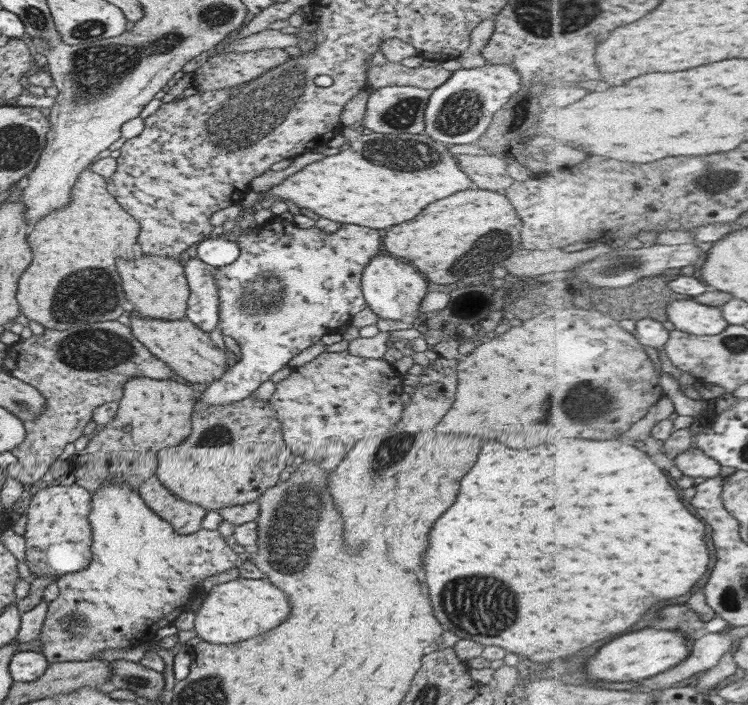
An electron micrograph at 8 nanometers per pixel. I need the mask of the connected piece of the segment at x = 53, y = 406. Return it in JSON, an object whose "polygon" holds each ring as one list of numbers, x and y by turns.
{"polygon":[[116,321,77,323,65,330,45,328,42,335,31,334,27,339,17,340,6,348,3,370,33,386,45,401,37,418,22,421,25,438,10,450,15,462,6,471,26,487,39,485,39,478,61,454,63,446,81,436,93,410,103,403,118,401,122,387,130,379,167,380,175,375,133,338,129,327]]}

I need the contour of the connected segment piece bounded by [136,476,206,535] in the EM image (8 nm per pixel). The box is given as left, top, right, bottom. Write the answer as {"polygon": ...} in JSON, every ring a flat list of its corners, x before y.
{"polygon":[[151,476,143,480,136,492,143,502,177,534,193,534,200,529,206,510,199,505,177,498,156,477]]}

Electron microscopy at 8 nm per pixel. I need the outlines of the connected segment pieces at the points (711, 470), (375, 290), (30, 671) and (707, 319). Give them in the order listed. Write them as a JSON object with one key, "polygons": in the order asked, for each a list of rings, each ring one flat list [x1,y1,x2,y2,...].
{"polygons":[[[694,445,687,452,679,454,674,462,685,476,710,479,721,474,721,464]],[[382,250,371,258,371,261,363,269,361,276,361,296,371,313,383,320,403,320,405,316,413,318,416,323,421,321,419,302,427,292,425,280,419,276,419,272,406,262,397,260]],[[30,650,15,652,9,659,8,676,12,682,33,682,45,672,47,665,41,653]],[[695,298,673,301,667,307,667,315,675,329,695,336,715,336,721,334,730,325,722,314,722,307,699,304]]]}

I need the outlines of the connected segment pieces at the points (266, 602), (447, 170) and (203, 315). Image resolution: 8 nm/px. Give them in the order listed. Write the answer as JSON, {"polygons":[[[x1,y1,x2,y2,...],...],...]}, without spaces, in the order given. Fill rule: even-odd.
{"polygons":[[[238,577,212,586,207,591,203,602,199,602,199,610,189,618,193,619,191,627,195,630,196,636,201,637,203,641,211,642,211,644,235,644,235,642,259,636,259,634,275,628,289,616,289,612,291,612,291,606,287,602,287,596,281,590,277,590,271,581,267,581,267,578,245,579]],[[343,126,340,133,348,142,346,148,343,147,342,150,336,154,325,155,323,159,303,166,303,168,297,172,286,176,280,184,270,187,265,192,254,192,247,189,247,191,242,194,241,201,238,204,242,208,251,207,267,192,272,195,273,199,282,200,283,202,284,200,290,200,298,208,313,210,315,214,319,214,321,218,327,218,327,220,349,222,349,224,367,226,367,228,373,228,373,230,383,230,383,228,387,228,387,226,393,226,393,224,399,224,399,222,405,222,405,220,413,218,413,216,415,216,419,210,423,210,429,202,439,200,439,198,445,198,445,196,449,196,449,194,453,194,453,192,459,192,459,190,467,190,467,188,471,186,469,177,457,167,457,161,455,161,453,155,447,152,447,145,442,142,433,141,424,133,409,134,408,132,400,132,392,141,389,141,379,132,363,132,361,135,357,134,356,136,353,133,352,126],[372,148,385,148,385,150,389,150,389,148,407,148,407,150,409,150,409,148,411,148,411,150,409,150,409,152,411,152,411,160,416,163,418,168,425,168,425,170,417,170,417,172,393,172,393,169,409,171,407,170,409,167,399,167,393,159,391,161,388,158,386,159,386,157,386,162,375,159,373,157,375,152,370,151]],[[189,258,184,266,184,278,189,289,185,319,205,333,211,332,218,322,219,298,212,278,215,268]]]}

